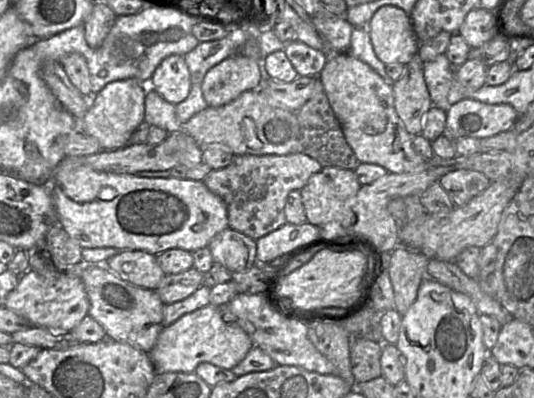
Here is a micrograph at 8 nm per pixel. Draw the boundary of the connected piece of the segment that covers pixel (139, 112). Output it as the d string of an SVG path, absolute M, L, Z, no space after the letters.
M134 78L108 83L99 93L89 97L87 112L79 120L81 130L96 138L102 151L126 147L133 131L144 123L147 89L148 83L142 83Z

